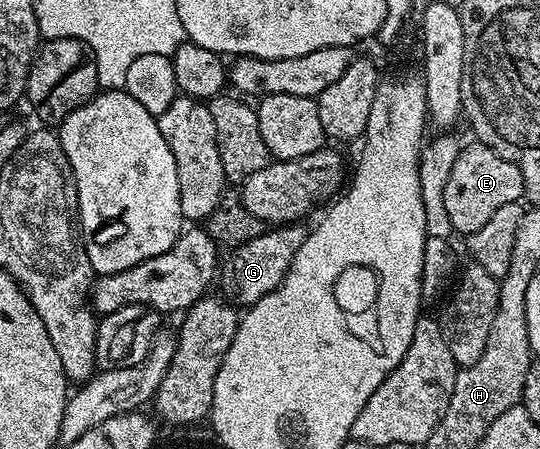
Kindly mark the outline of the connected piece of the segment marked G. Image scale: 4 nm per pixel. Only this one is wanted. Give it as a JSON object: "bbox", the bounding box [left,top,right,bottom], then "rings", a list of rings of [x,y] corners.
{"bbox":[221,223,309,307],"rings":[[[303,223],[276,225],[268,228],[261,235],[257,235],[257,239],[249,239],[249,243],[238,246],[232,252],[235,254],[228,261],[226,258],[225,268],[221,273],[224,289],[222,292],[232,302],[238,303],[240,306],[243,304],[243,307],[253,306],[265,295],[269,295],[269,291],[273,291],[283,282],[293,263],[293,255],[297,255],[301,243],[305,243],[309,232],[308,226],[305,226],[306,224]]]}

